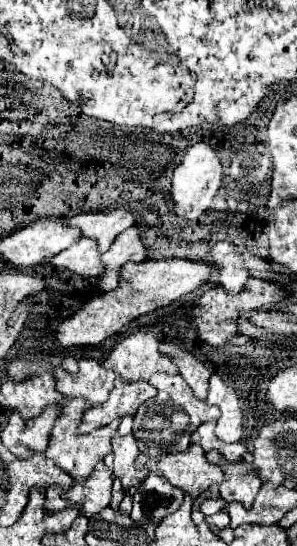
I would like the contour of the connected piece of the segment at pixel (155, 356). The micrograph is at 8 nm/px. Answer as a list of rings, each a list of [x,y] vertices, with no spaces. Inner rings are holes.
[[[136,332],[124,338],[104,360],[106,368],[120,372],[126,382],[150,378],[154,372],[176,374],[174,360],[160,352],[160,338],[150,332]]]

